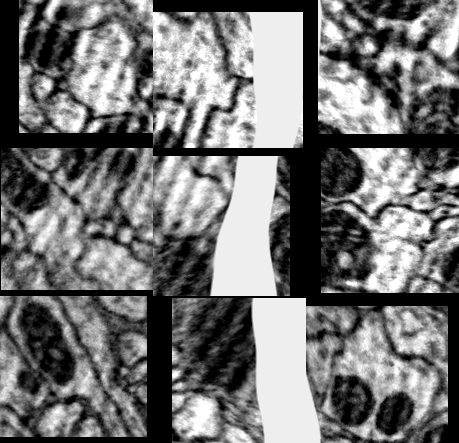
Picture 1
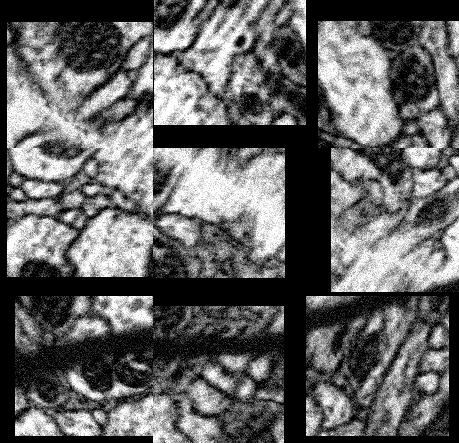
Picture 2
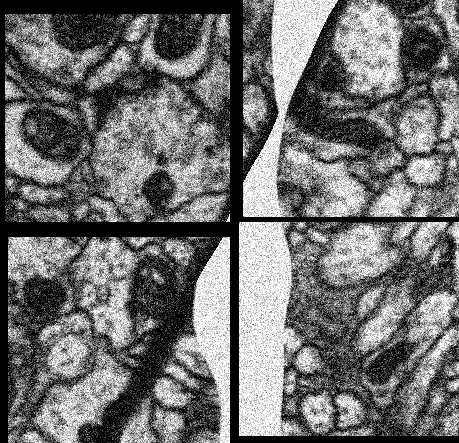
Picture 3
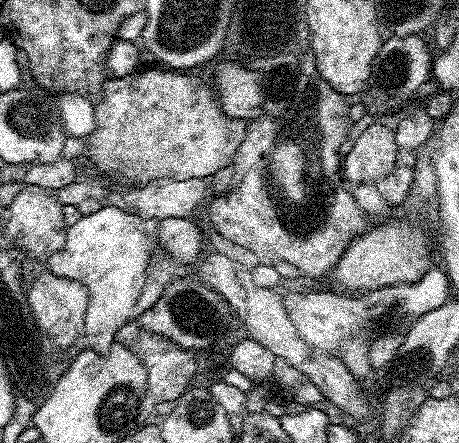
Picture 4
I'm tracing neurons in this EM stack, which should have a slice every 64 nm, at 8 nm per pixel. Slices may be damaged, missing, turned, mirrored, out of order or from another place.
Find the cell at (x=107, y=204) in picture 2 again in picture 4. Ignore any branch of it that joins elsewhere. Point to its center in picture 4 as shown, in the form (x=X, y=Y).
(x=89, y=208)

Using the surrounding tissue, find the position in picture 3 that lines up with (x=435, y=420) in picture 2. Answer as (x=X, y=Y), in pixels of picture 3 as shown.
(x=458, y=421)

